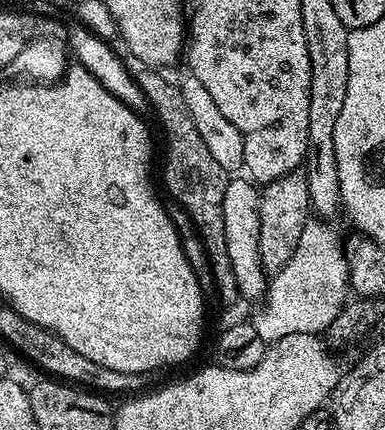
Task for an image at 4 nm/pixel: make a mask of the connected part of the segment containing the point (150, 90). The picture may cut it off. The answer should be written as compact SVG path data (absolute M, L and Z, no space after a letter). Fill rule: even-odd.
M141 66L136 69L135 75L137 85L143 90L143 94L149 100L149 107L152 115L157 115L157 120L161 123L161 128L165 131L165 188L173 195L172 199L180 204L181 209L191 218L193 228L199 234L203 246L207 250L207 258L211 262L213 271L213 281L217 283L217 296L225 304L233 304L239 300L235 274L231 270L231 257L227 255L227 230L223 230L223 194L227 194L231 176L215 162L211 150L207 150L199 130L195 127L195 122L191 118L191 110L187 110L187 102L183 102L183 90L180 83L168 80L165 76L160 76L160 71L149 66Z

